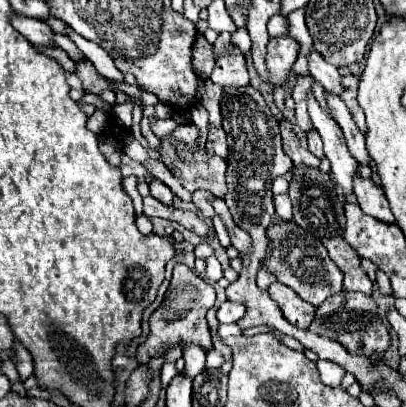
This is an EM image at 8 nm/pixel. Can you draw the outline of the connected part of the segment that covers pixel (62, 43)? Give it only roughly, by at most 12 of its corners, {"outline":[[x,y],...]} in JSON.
{"outline":[[54,33],[56,46],[76,63],[86,60],[67,36]]}

